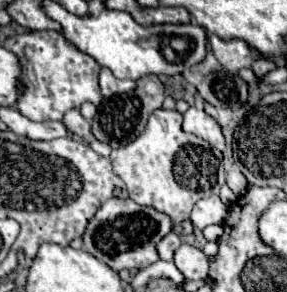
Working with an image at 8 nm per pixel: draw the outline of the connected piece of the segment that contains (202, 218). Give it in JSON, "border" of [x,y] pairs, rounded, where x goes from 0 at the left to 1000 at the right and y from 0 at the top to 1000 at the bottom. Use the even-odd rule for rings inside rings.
{"border":[[[735,664],[728,678],[707,678],[672,705],[666,760],[679,781],[707,788],[735,767],[777,767],[791,733],[798,733],[798,705],[784,705],[756,664]]]}

